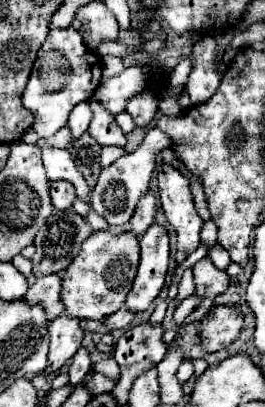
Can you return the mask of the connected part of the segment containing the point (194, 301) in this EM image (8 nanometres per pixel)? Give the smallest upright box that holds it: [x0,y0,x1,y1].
[173,294,199,324]

